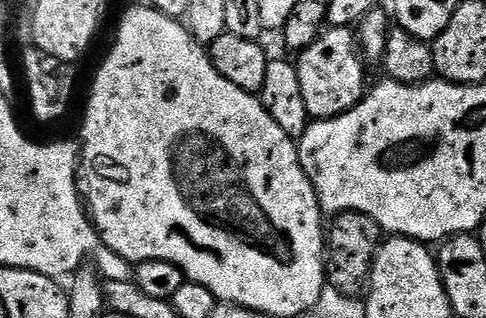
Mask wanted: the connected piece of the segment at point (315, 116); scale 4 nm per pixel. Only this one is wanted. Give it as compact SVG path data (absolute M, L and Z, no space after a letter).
M328 27L298 53L295 69L297 78L301 78L301 92L312 121L333 120L358 106L368 87L362 63L364 61L357 51L357 36L351 28Z

